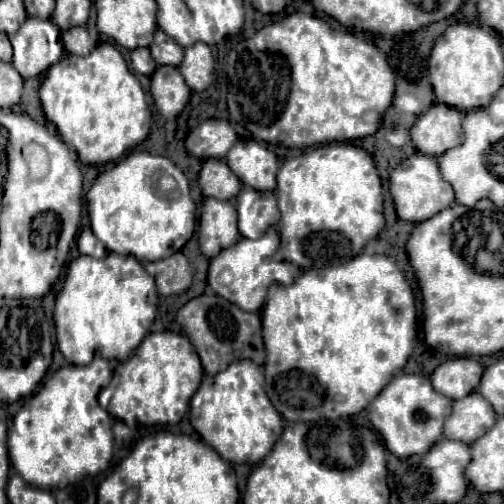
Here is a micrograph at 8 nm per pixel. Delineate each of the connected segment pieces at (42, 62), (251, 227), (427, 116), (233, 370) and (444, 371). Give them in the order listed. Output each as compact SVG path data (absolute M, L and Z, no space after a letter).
M27 18L11 38L13 66L23 78L35 78L43 74L63 56L63 44L59 40L57 24L51 20Z
M243 186L235 198L239 214L239 232L245 238L261 238L269 226L275 226L281 218L275 192L257 192Z
M433 104L411 128L411 140L417 151L427 156L441 156L461 142L463 112L447 104Z
M237 360L227 370L219 372L211 378L211 382L205 378L197 394L191 398L191 424L201 434L201 438L213 446L223 460L229 460L233 464L259 464L269 450L273 448L275 440L281 436L283 420L281 414L275 410L271 400L267 398L263 390L263 368L257 366L253 360Z
M451 358L437 366L437 370L431 374L431 382L443 396L459 400L477 390L481 376L483 366L475 358Z

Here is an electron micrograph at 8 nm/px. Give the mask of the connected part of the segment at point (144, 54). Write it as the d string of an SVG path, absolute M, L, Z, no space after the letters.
M135 48L131 52L131 64L133 64L135 72L145 74L145 76L151 76L155 72L155 68L157 68L155 60L149 54L149 48Z

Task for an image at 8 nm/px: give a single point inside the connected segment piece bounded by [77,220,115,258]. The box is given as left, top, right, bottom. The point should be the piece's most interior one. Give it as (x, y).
(88, 244)

